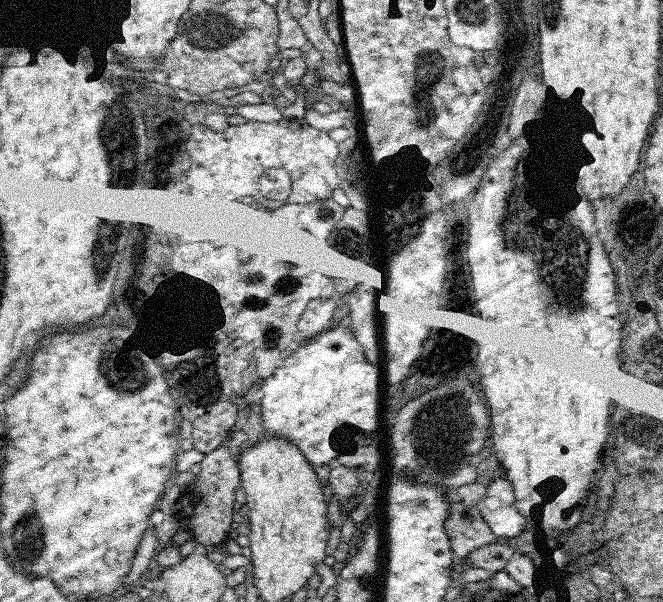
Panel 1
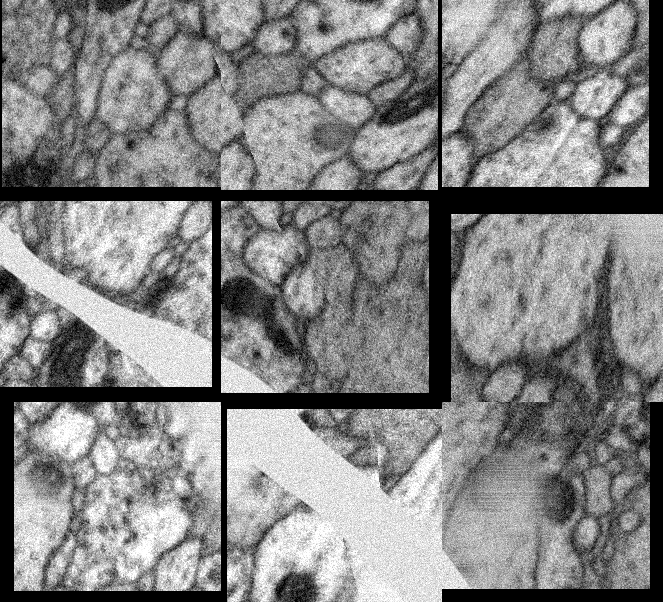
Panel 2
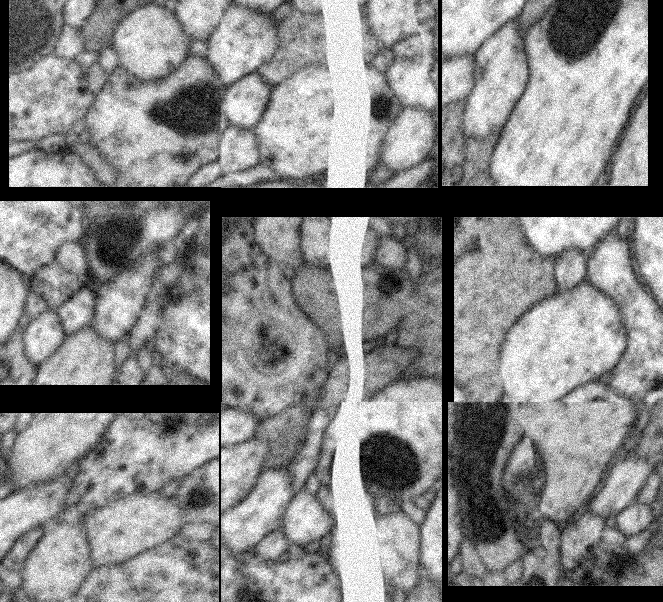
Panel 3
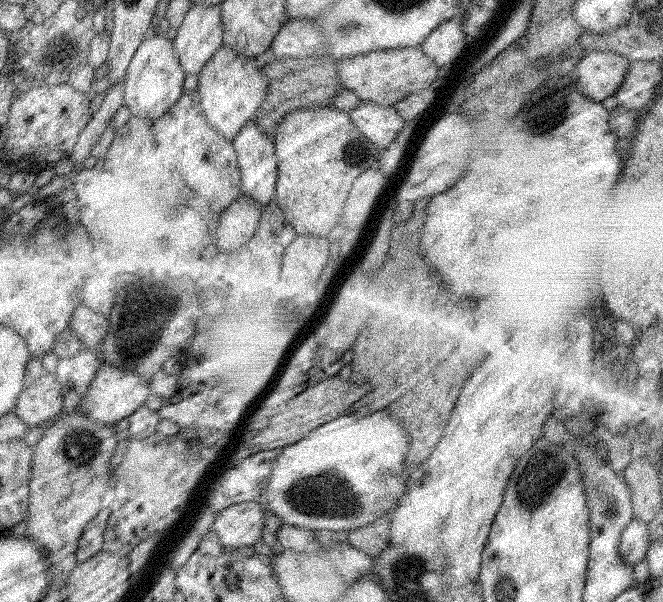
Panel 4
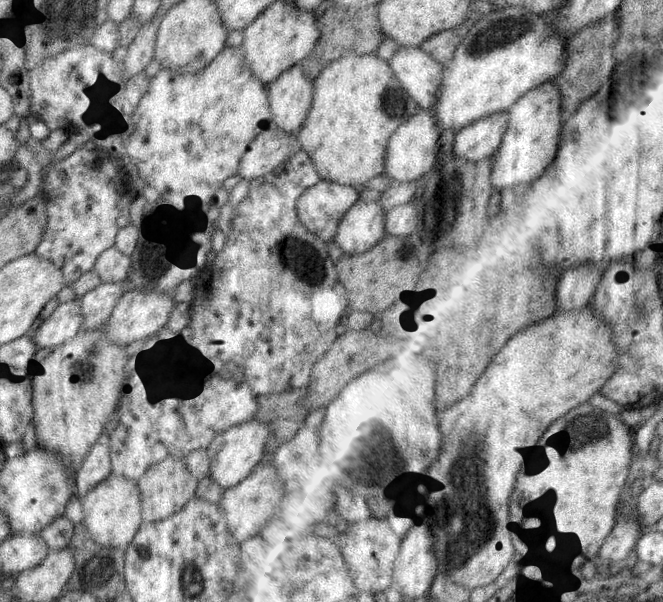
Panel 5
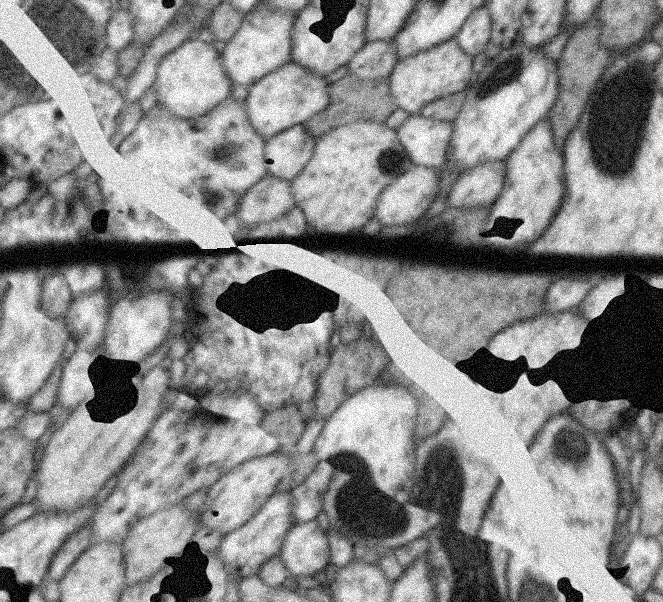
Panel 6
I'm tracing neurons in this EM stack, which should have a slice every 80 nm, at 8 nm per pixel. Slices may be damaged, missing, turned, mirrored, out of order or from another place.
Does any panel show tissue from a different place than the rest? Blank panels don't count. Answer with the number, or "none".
1

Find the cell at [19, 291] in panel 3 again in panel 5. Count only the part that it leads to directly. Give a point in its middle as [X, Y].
[14, 298]

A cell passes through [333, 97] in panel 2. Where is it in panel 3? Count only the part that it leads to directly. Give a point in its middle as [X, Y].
[419, 82]

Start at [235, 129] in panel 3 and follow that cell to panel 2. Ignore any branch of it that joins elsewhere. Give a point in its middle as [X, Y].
[198, 220]

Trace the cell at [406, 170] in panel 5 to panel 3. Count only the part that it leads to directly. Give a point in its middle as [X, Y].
[412, 137]

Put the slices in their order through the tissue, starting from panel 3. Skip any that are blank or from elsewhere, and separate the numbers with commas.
3, 6, 5, 4, 2

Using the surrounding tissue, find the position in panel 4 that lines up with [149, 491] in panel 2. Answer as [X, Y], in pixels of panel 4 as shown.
[189, 451]

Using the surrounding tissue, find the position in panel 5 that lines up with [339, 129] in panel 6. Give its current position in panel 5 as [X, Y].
[340, 60]

